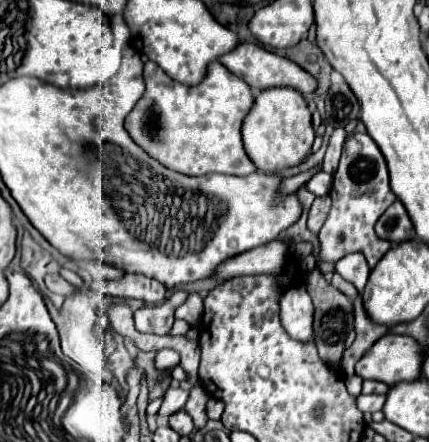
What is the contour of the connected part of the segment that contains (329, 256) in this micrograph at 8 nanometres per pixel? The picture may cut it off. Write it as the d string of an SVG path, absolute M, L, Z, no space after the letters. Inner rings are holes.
M355 133L345 141L339 169L333 175L333 187L329 195L333 199L333 207L327 215L325 225L319 231L319 261L335 263L347 253L359 251L365 255L369 267L375 267L375 263L391 249L391 243L379 239L373 227L375 221L397 197L389 187L389 171L385 165L385 157L367 133ZM339 235L343 235L343 241L339 241Z

